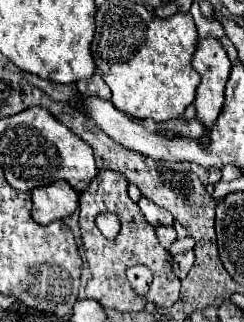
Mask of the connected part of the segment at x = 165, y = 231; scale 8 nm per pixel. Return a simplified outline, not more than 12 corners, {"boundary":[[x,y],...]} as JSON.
{"boundary":[[157,226],[157,238],[163,248],[175,242],[175,226]]}

